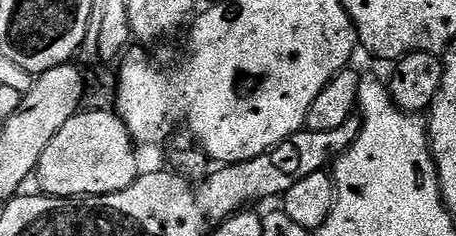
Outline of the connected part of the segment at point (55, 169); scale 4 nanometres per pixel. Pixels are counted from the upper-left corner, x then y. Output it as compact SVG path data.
M81 111L73 115L50 139L50 147L42 151L42 159L38 163L34 176L40 181L41 190L50 197L97 197L107 193L117 193L135 183L142 172L142 166L136 162L137 146L134 144L124 121L112 111Z

